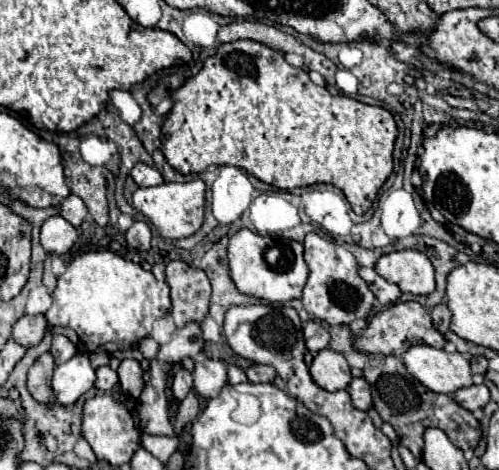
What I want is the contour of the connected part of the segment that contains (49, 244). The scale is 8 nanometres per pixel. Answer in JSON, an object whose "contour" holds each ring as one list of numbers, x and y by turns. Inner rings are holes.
{"contour":[[61,215,49,217,41,227,41,245,47,255,65,255,77,241,77,229]]}

